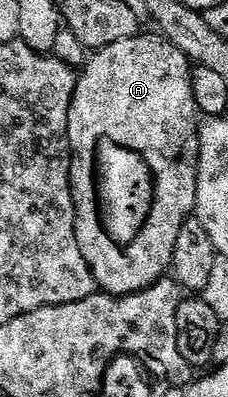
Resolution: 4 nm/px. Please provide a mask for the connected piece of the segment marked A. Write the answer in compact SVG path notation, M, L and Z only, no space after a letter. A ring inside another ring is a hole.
M140 32L128 40L116 40L116 44L108 44L102 50L95 50L86 59L86 65L81 67L78 74L76 92L72 98L70 109L69 136L70 136L70 187L74 197L74 211L76 212L76 240L80 244L80 252L84 252L84 260L88 260L88 268L92 268L92 276L98 281L98 290L104 294L121 296L135 294L147 290L152 284L161 282L167 277L168 271L174 265L174 249L176 236L180 236L180 228L186 219L194 214L196 192L198 191L198 123L200 111L194 99L192 90L194 70L190 59L172 44L163 38L161 33L146 34ZM94 174L138 174L138 186L130 190L130 206L122 199L118 190L110 190L105 194L98 190L94 183Z

